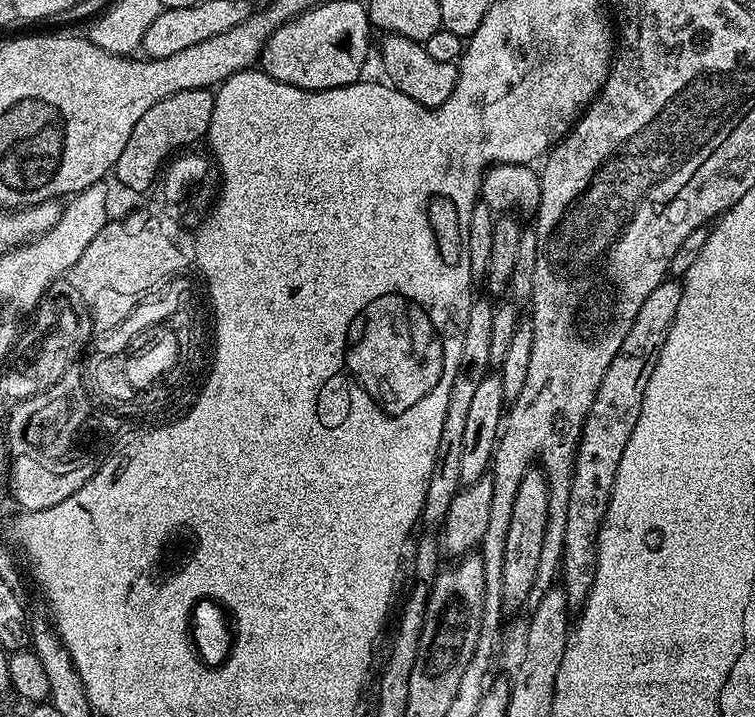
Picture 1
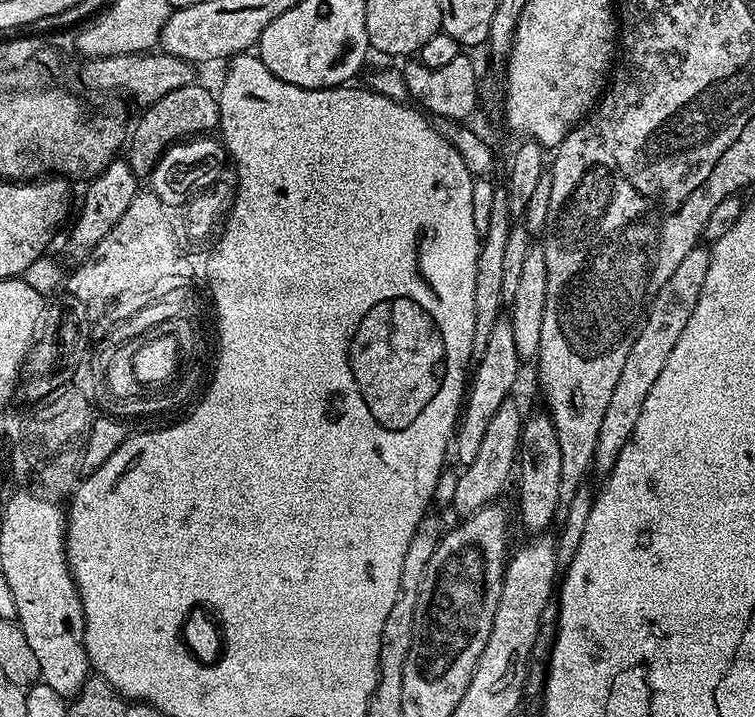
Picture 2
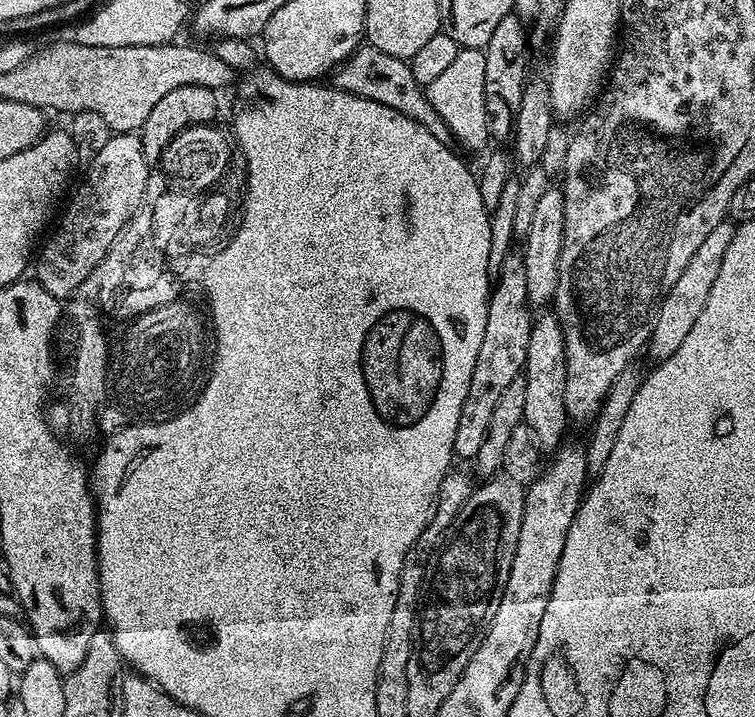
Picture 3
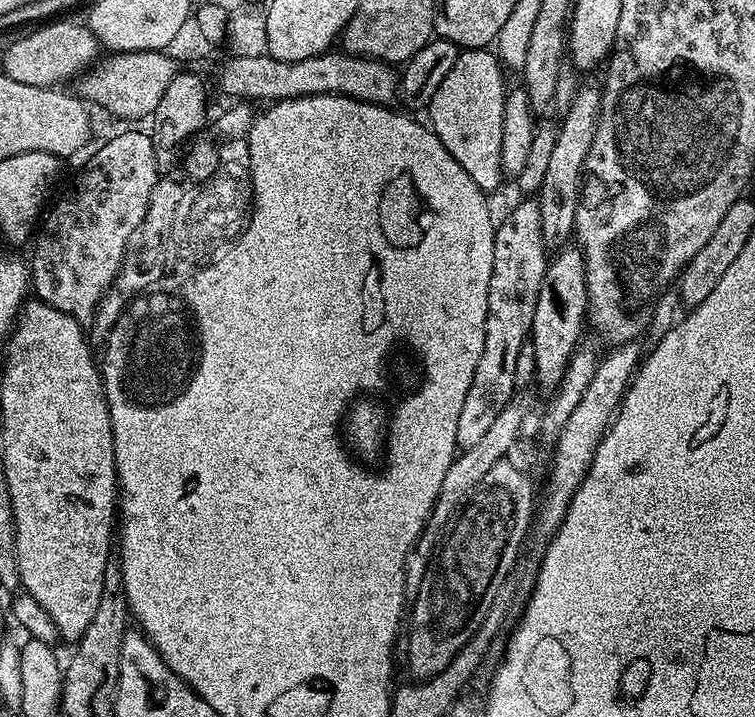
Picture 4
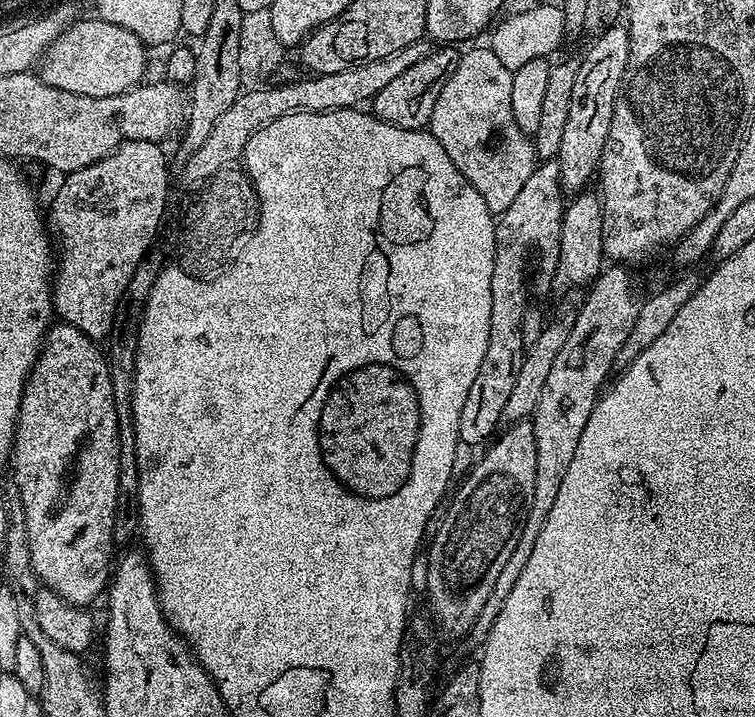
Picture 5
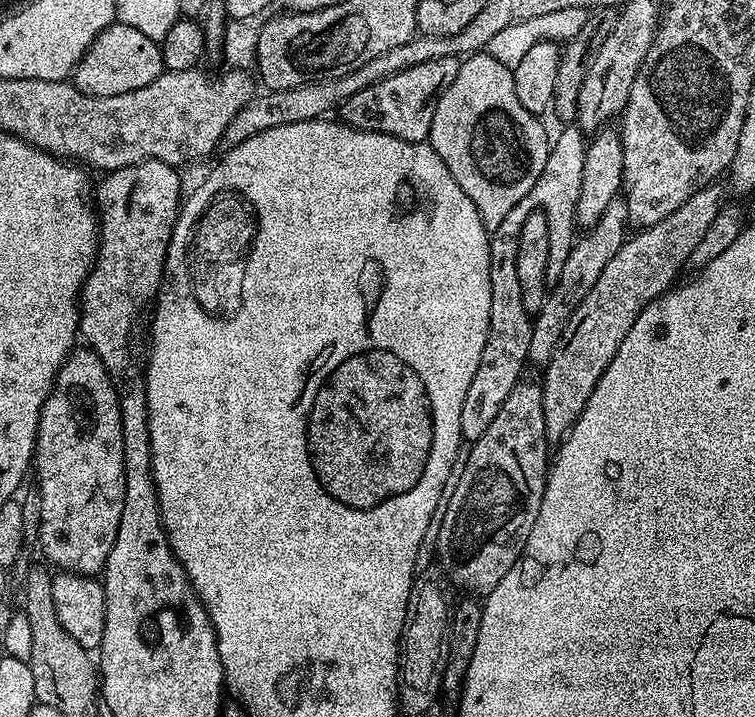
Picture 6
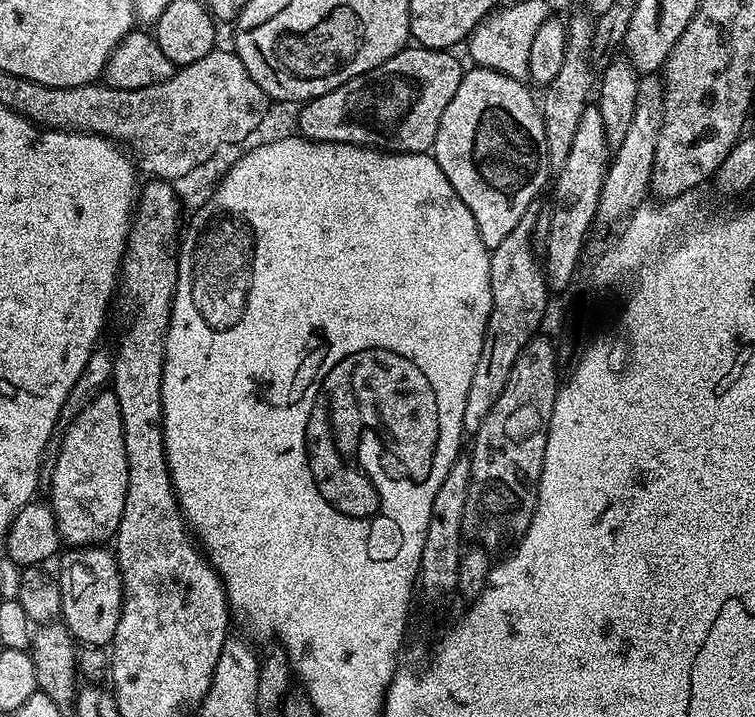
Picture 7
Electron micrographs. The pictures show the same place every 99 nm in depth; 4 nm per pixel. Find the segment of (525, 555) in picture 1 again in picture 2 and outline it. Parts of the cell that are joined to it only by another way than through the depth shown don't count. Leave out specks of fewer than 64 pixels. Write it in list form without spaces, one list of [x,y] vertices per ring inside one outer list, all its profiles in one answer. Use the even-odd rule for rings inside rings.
[[[539,410],[530,415],[521,426],[518,455],[518,478],[520,474],[520,524],[528,534],[543,533],[552,519],[561,511],[562,450],[558,446],[558,434],[547,411]]]

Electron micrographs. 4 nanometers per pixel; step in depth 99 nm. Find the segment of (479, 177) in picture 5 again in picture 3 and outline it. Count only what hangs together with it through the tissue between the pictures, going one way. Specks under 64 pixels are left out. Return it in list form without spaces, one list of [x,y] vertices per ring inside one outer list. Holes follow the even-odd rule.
[[[461,48],[446,71],[426,85],[428,101],[447,122],[457,145],[464,148],[484,148],[490,144],[486,118],[486,58],[483,48]]]

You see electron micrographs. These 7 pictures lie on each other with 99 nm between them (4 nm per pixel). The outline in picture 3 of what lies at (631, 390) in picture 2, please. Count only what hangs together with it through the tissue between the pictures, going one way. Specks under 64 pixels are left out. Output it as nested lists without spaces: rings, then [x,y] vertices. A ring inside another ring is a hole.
[[[732,222],[714,226],[714,230],[710,230],[710,235],[702,242],[702,246],[698,246],[694,258],[690,258],[690,262],[686,262],[686,270],[682,270],[682,274],[678,274],[678,282],[674,282],[674,286],[670,286],[670,290],[660,301],[654,312],[652,337],[648,339],[646,345],[646,352],[653,356],[653,361],[659,362],[670,358],[670,354],[674,354],[674,350],[678,350],[678,346],[682,346],[686,334],[690,334],[694,322],[698,322],[702,310],[706,310],[706,298],[710,298],[710,290],[718,278],[718,270],[722,267],[722,260],[736,230],[737,225]]]

